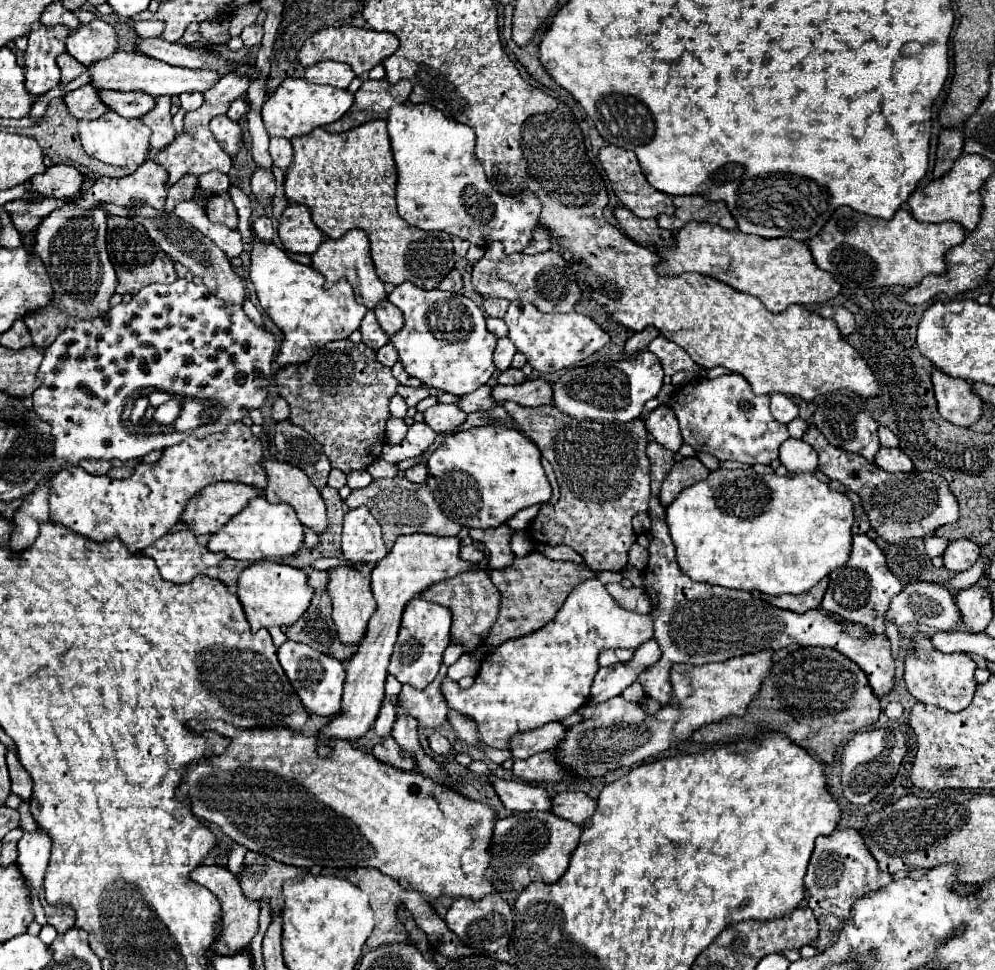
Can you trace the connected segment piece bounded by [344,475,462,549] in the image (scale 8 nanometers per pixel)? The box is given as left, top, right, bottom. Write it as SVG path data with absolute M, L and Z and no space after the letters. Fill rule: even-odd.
M398 475L392 479L374 479L368 487L354 489L344 503L348 505L348 509L364 505L372 511L372 515L382 525L384 543L388 549L396 543L400 535L412 535L412 533L458 535L462 529L460 525L454 525L454 521L450 521L442 513L442 509L438 509L438 503L434 501L430 487L426 483L412 483L412 481L406 481L406 477L398 477Z

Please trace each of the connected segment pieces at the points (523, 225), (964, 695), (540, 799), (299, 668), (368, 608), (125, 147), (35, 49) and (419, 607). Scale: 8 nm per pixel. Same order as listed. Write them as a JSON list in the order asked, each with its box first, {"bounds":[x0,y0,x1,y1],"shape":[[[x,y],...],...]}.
[{"bounds":[388,103,540,253],"shape":[[[398,103],[388,111],[388,133],[392,143],[394,161],[398,167],[398,213],[412,227],[424,231],[446,231],[450,235],[458,235],[474,245],[486,247],[492,241],[502,241],[506,253],[524,251],[524,247],[532,241],[532,233],[538,227],[540,201],[530,193],[530,189],[522,189],[518,195],[500,193],[490,179],[486,177],[476,153],[474,153],[474,129],[470,125],[462,125],[452,121],[442,111],[434,109],[434,105],[426,103]]]},{"bounds":[904,633,976,711],"shape":[[[926,633],[914,635],[914,641],[906,653],[906,671],[904,671],[904,681],[908,691],[916,697],[920,703],[932,703],[938,705],[946,711],[962,711],[972,703],[972,695],[976,689],[976,663],[966,655],[966,653],[954,653],[954,655],[944,655],[936,651],[930,645],[930,639]]]},{"bounds":[492,777,552,811],"shape":[[[492,777],[492,785],[510,811],[550,811],[552,799],[546,789],[534,787],[524,781],[504,781]]]},{"bounds":[278,641,346,717],"shape":[[[286,641],[282,647],[278,647],[278,661],[280,661],[282,669],[286,671],[290,683],[294,685],[298,697],[302,699],[304,707],[310,713],[328,717],[328,715],[336,715],[340,711],[340,697],[342,697],[342,685],[344,685],[346,671],[338,659],[318,653],[316,649],[310,649],[310,645],[306,645],[306,643]]]},{"bounds":[328,567,376,649],"shape":[[[336,567],[336,569],[330,569],[328,591],[332,597],[332,619],[334,619],[340,641],[344,645],[358,649],[358,645],[362,643],[362,637],[366,635],[368,621],[376,609],[376,601],[370,591],[370,579],[352,567]]]},{"bounds":[78,111,150,167],"shape":[[[108,111],[94,121],[80,121],[78,127],[80,127],[80,139],[84,151],[102,163],[126,167],[130,161],[134,161],[136,165],[142,165],[148,157],[150,129],[140,119],[126,119],[114,111]]]},{"bounds":[24,25,70,97],"shape":[[[38,25],[28,35],[28,49],[24,51],[24,63],[26,63],[26,89],[34,97],[54,89],[60,83],[60,69],[56,65],[56,57],[66,51],[66,37],[70,35],[70,29],[62,29],[60,25],[48,27]]]},{"bounds":[388,597,452,689],"shape":[[[414,597],[406,605],[406,611],[402,615],[402,625],[398,641],[394,645],[394,653],[390,657],[388,673],[392,673],[400,683],[424,689],[438,675],[438,669],[442,665],[442,653],[450,643],[450,625],[452,625],[452,613],[448,607]]]}]

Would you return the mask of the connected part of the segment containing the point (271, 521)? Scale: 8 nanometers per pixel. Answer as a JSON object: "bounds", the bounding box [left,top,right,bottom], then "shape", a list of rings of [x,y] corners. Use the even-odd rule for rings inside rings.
{"bounds":[208,495,304,561],"shape":[[[264,495],[252,499],[246,509],[234,515],[220,531],[216,531],[208,543],[210,551],[222,551],[232,559],[264,561],[294,555],[304,543],[304,527],[298,521],[294,509],[286,503],[268,503]]]}

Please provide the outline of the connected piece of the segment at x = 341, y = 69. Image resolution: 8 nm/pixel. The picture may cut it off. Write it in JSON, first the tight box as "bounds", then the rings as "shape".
{"bounds":[304,61,356,89],"shape":[[[322,61],[318,65],[312,65],[306,69],[304,75],[312,83],[322,83],[322,85],[334,85],[338,89],[348,89],[352,79],[356,77],[354,71],[340,61]]]}

